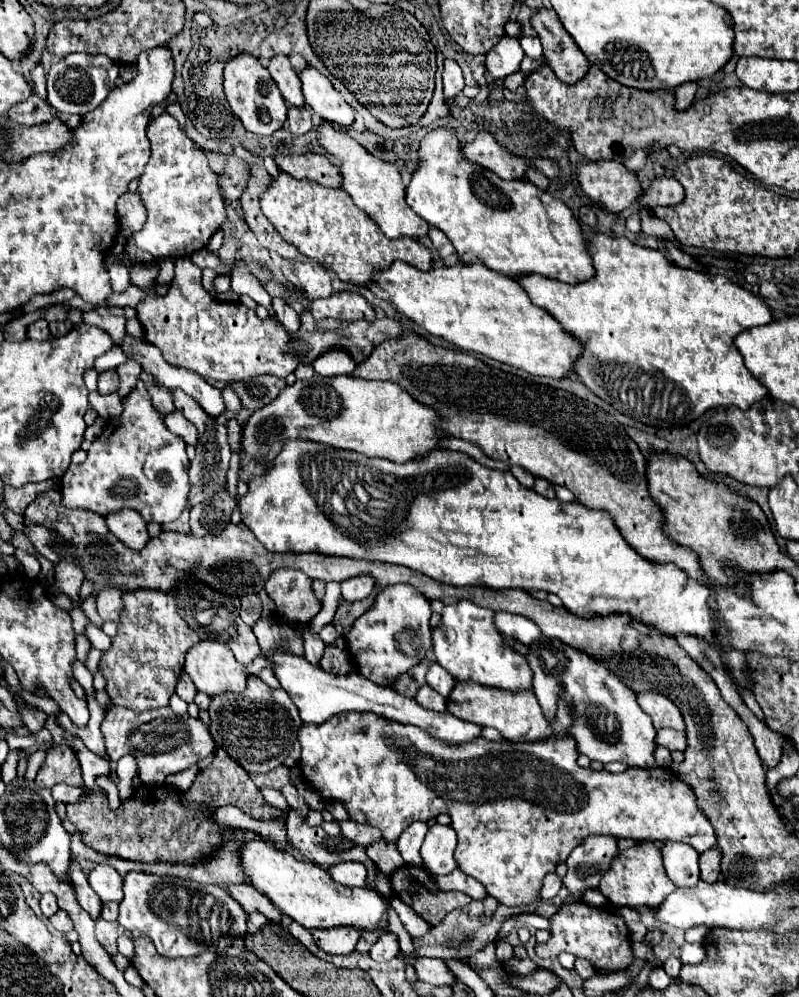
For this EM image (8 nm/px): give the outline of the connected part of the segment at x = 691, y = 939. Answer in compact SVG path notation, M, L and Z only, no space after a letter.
M696 926L685 931L685 940L688 943L702 943L705 939L708 928L705 926Z

